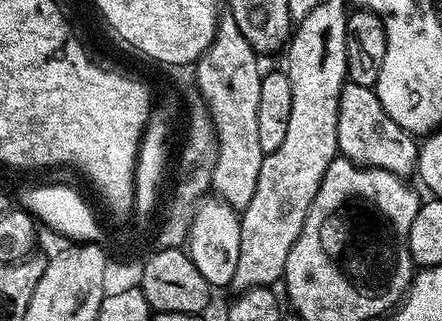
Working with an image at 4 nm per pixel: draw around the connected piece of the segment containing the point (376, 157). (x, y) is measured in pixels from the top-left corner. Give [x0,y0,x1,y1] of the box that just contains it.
[336,82,420,178]

